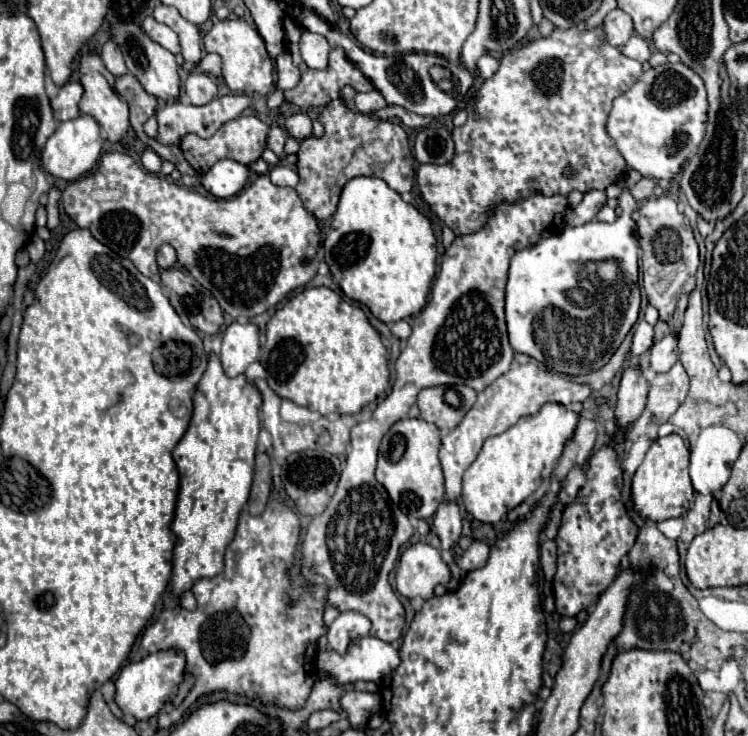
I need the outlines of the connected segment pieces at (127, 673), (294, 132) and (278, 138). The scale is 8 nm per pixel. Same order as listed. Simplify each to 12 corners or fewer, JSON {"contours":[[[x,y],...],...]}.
{"contours":[[[174,650],[126,664],[118,706],[148,720],[170,702],[184,678]],[[308,114],[286,118],[286,132],[298,142],[312,134]],[[270,124],[268,148],[280,158],[284,154],[284,142],[288,134],[278,126]]]}

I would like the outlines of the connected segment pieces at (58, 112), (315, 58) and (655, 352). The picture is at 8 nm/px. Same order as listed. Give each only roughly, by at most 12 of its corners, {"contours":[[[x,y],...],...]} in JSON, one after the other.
{"contours":[[[68,82],[52,98],[54,118],[80,116],[82,84]],[[304,32],[302,60],[308,68],[324,70],[332,46],[324,36]],[[678,334],[650,348],[650,368],[668,372],[678,360]]]}

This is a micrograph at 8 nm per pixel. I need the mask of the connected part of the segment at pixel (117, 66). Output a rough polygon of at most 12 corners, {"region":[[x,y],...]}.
{"region":[[114,40],[104,44],[102,56],[110,74],[124,76],[128,72]]}

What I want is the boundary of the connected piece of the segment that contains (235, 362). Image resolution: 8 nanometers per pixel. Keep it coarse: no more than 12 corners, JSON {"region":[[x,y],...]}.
{"region":[[232,322],[222,336],[226,376],[258,358],[258,326]]}

